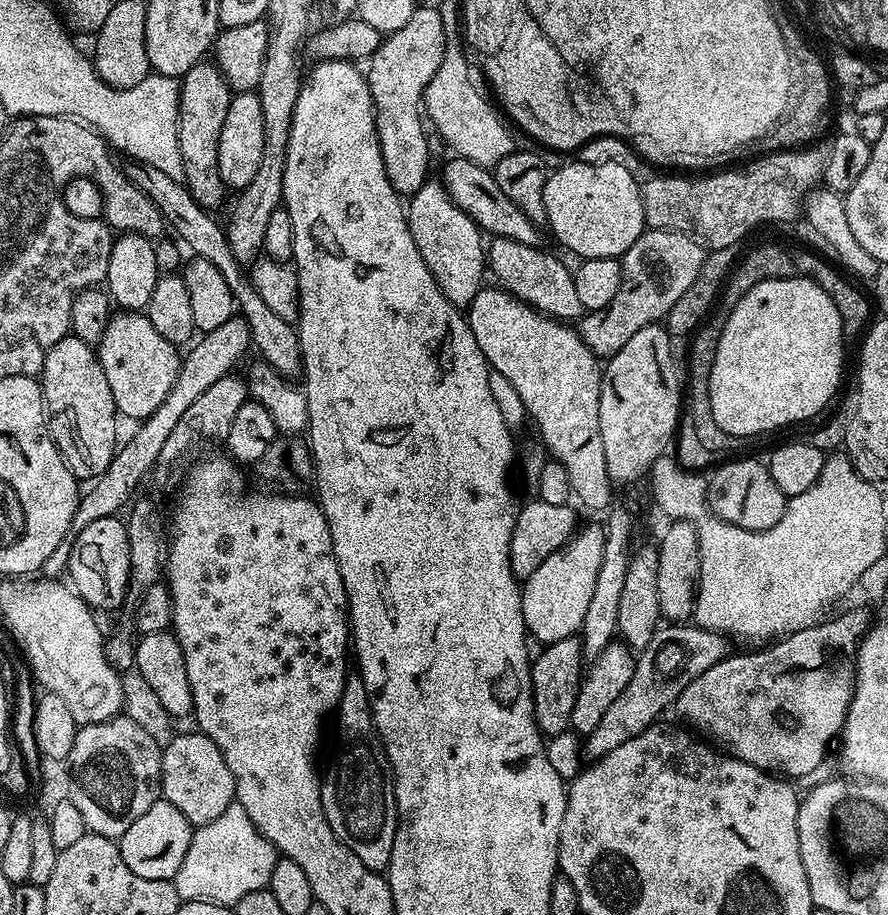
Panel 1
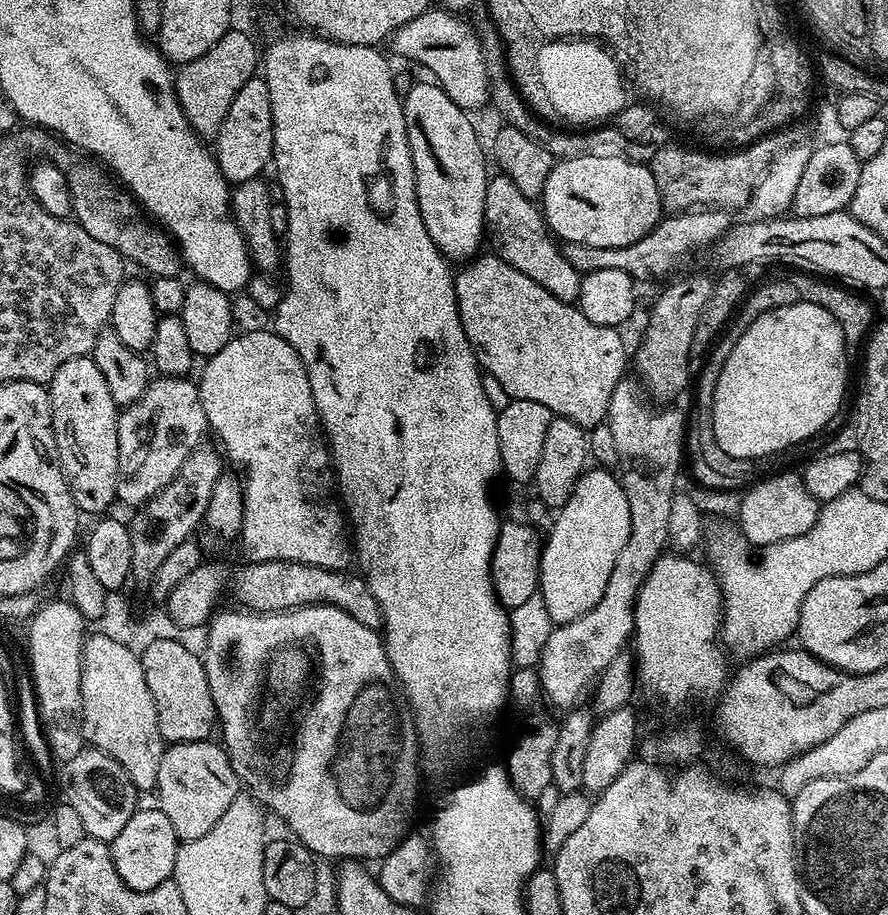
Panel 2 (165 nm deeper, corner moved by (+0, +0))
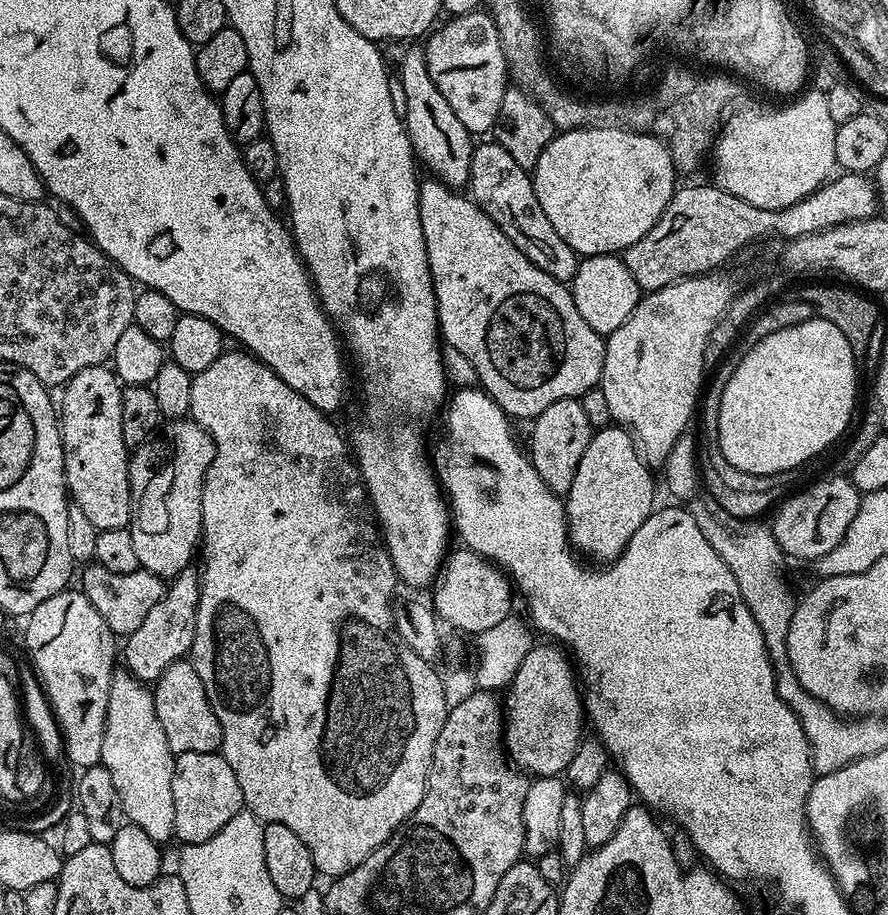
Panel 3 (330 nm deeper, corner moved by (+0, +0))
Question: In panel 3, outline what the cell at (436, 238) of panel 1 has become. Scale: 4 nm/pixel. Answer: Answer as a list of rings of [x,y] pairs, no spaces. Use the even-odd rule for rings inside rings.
[[[408,46],[404,57],[400,60],[398,79],[402,82],[402,90],[406,90],[406,112],[402,119],[408,130],[412,143],[412,151],[419,163],[429,168],[431,175],[441,180],[450,188],[463,189],[468,183],[470,166],[472,165],[472,149],[474,136],[458,122],[454,110],[442,98],[438,86],[434,86],[434,78],[430,78],[430,70],[426,70],[426,58],[423,47]]]

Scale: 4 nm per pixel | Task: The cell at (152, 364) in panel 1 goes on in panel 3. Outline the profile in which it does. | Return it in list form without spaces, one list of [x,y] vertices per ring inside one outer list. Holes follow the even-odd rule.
[[[191,418],[183,420],[169,420],[163,425],[162,431],[147,440],[141,448],[135,449],[131,453],[128,461],[128,477],[130,478],[130,490],[132,491],[132,522],[130,531],[134,538],[134,550],[138,553],[140,568],[145,572],[154,574],[161,578],[171,578],[182,570],[186,570],[192,563],[192,555],[197,555],[198,545],[202,540],[202,486],[204,485],[204,475],[210,470],[210,462],[214,462],[216,447],[210,438],[210,434],[202,426],[198,426]]]

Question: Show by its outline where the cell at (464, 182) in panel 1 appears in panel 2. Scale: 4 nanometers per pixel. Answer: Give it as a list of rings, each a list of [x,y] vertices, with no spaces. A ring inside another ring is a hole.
[[[701,206],[695,210],[668,214],[655,228],[650,229],[638,242],[630,246],[586,246],[585,244],[563,245],[562,251],[566,262],[574,266],[581,274],[594,270],[622,270],[630,274],[637,282],[660,280],[663,276],[671,277],[676,267],[691,254],[695,248],[715,245],[716,241],[730,227],[729,213],[723,208]]]

